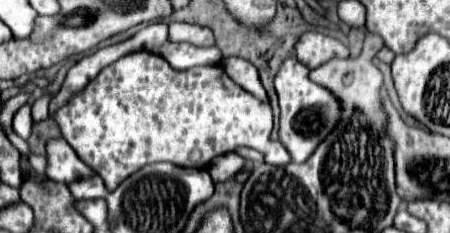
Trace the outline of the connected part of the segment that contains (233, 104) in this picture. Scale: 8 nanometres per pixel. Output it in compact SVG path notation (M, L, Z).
M151 52L127 54L121 60L103 68L79 94L63 108L51 114L61 136L75 148L79 158L95 168L107 190L115 190L127 176L151 162L171 162L183 168L207 168L215 156L235 152L239 148L255 148L265 154L265 162L273 166L289 164L291 158L279 142L271 142L273 116L269 102L257 100L253 94L237 86L231 78L225 82L225 72L219 66L197 66L189 70L173 70L163 56Z

